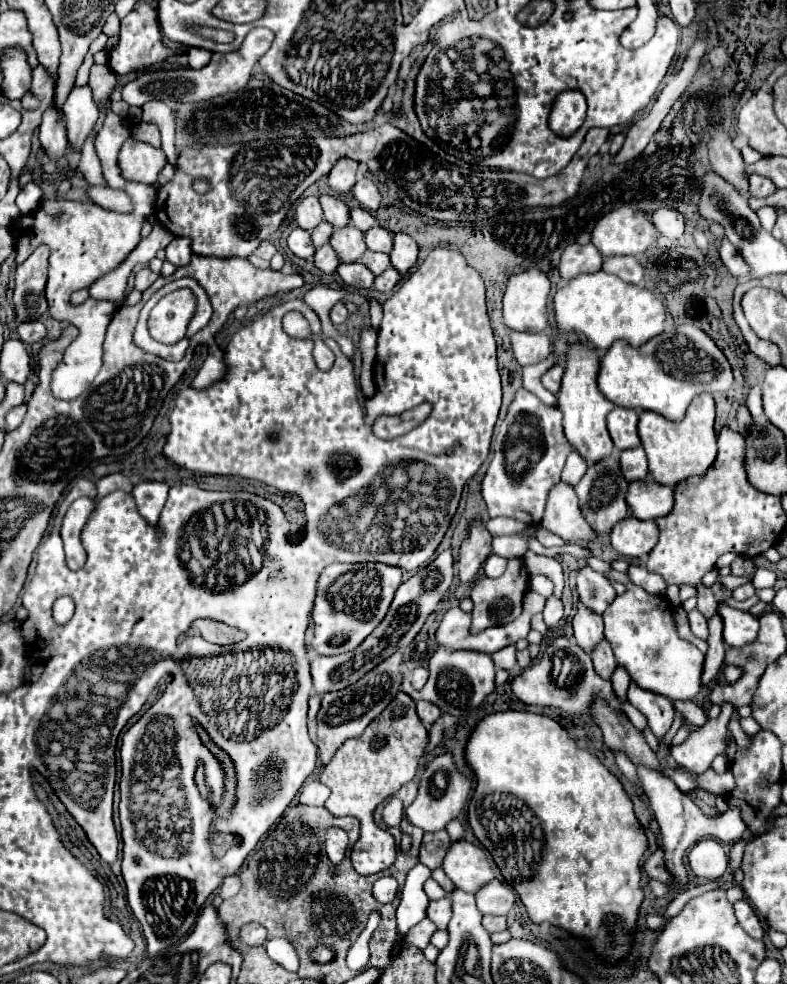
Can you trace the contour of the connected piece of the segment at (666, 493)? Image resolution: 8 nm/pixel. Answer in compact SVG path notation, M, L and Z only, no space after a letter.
M634 481L630 483L626 501L636 519L658 519L672 511L672 493L672 487L664 487L654 481Z

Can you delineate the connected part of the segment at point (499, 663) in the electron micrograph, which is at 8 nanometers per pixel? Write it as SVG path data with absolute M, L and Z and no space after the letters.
M514 645L496 651L496 653L492 655L492 659L494 659L496 667L506 669L506 671L510 671L510 673L514 673L516 667L518 667L518 663L516 663L516 647L514 647Z

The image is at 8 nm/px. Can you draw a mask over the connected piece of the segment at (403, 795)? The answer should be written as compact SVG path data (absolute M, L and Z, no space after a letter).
M410 781L408 785L404 785L404 787L402 787L402 789L396 793L396 797L398 797L398 799L402 799L404 807L408 807L408 805L414 801L416 793L418 793L418 785L416 785L414 781Z

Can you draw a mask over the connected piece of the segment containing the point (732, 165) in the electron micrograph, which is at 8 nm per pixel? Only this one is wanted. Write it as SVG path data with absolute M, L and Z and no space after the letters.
M720 133L714 139L710 139L708 151L712 169L720 173L720 177L724 177L726 181L732 181L732 185L736 185L740 193L746 193L748 191L748 175L744 173L746 163L740 151L732 145L732 139L726 133Z

